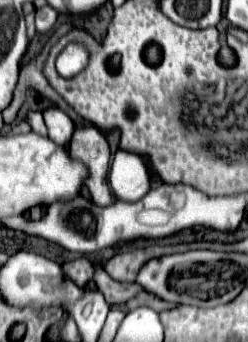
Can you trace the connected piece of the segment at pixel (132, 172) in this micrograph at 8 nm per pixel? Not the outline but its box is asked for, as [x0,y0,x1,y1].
[108,150,150,202]

